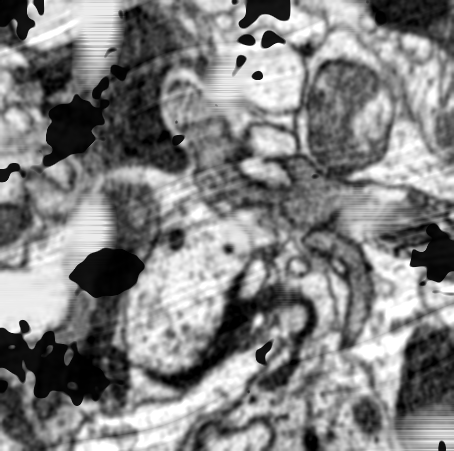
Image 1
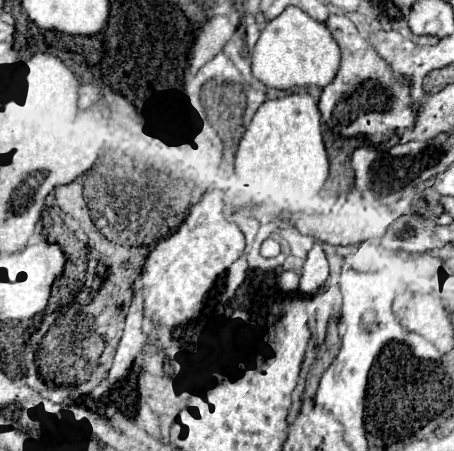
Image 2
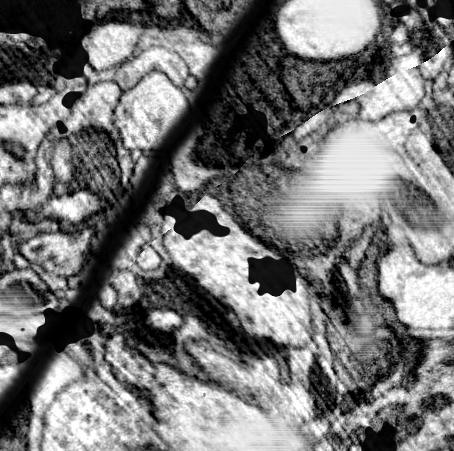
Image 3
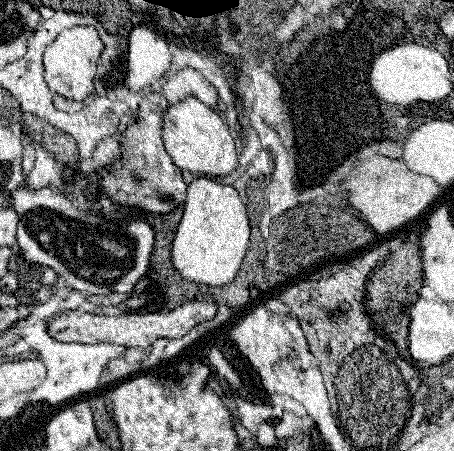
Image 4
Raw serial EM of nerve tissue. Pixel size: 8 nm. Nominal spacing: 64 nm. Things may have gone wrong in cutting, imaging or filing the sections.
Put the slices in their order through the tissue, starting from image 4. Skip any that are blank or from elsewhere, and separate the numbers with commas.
4, 2, 3, 1

